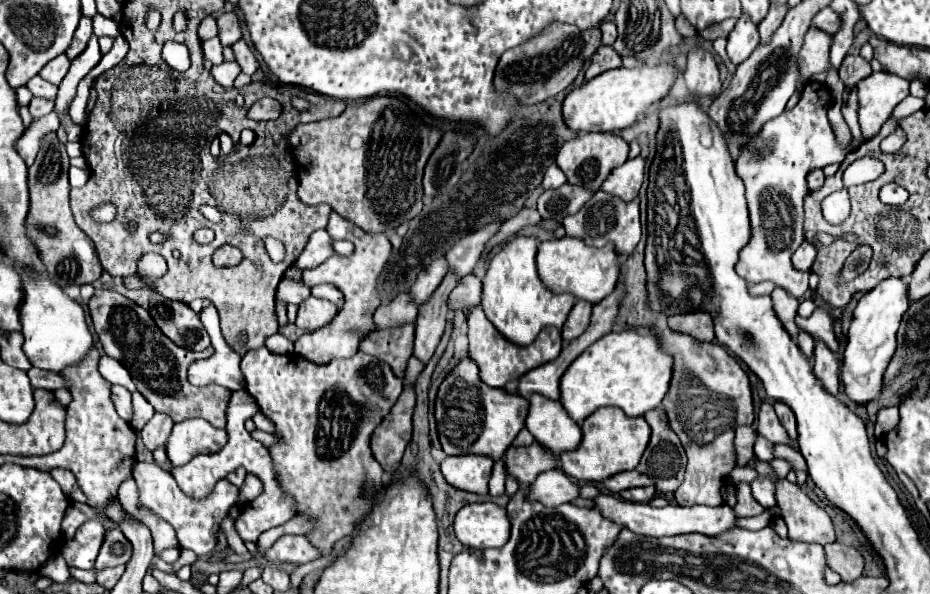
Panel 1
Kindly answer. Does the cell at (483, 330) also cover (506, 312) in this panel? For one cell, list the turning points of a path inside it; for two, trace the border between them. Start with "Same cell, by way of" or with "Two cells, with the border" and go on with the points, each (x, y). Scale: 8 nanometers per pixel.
Two cells, with the border (480, 305), (488, 320), (496, 327), (496, 330), (506, 340), (513, 342), (516, 346), (529, 346), (532, 344), (542, 328), (553, 326), (561, 329)

